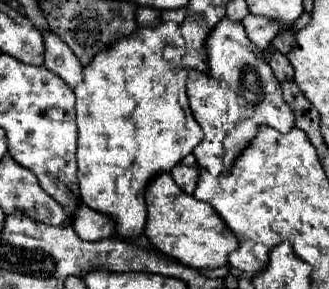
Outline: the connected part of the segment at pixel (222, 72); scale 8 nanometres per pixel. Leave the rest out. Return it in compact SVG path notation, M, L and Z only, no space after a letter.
M225 16L207 36L205 52L209 70L187 70L187 96L191 112L203 130L203 140L195 146L193 154L199 166L209 170L213 176L219 176L231 168L237 154L257 134L259 124L267 124L279 132L289 132L295 118L281 96L279 80L263 58L263 50L249 40L241 20Z

